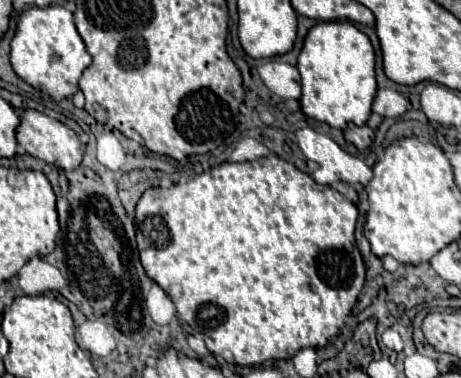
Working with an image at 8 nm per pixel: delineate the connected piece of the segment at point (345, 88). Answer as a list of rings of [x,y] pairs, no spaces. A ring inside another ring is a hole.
[[[329,21],[311,27],[299,53],[297,69],[301,73],[301,109],[307,117],[331,127],[345,129],[347,123],[365,125],[371,115],[375,81],[375,49],[365,33],[349,21]]]

